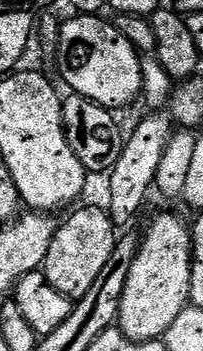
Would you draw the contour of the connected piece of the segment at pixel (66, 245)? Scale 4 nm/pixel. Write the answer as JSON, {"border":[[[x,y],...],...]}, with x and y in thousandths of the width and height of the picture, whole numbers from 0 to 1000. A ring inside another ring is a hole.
{"border":[[[424,587],[409,598],[369,595],[345,624],[291,641],[276,672],[256,684],[256,707],[236,707],[236,729],[217,778],[236,809],[276,821],[276,832],[315,832],[355,855],[409,849],[473,809],[512,752],[532,752],[562,715],[571,647],[517,595],[478,598],[463,587]]]}

